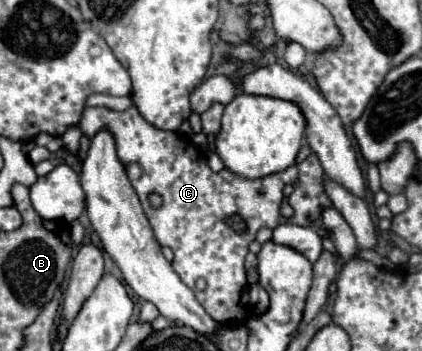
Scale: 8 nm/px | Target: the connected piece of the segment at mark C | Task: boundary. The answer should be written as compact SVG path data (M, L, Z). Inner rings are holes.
M86 107L80 119L80 127L88 137L98 133L102 127L108 127L114 133L118 157L126 165L128 179L142 201L144 213L154 229L158 243L174 251L174 271L192 291L198 277L204 277L208 281L206 289L196 293L196 299L214 321L224 325L242 325L250 317L244 257L248 253L248 245L256 239L258 229L274 229L282 225L282 199L288 199L288 203L294 207L296 213L290 223L296 225L312 225L326 207L332 207L330 197L324 189L326 175L318 161L318 155L314 153L310 153L306 161L292 165L286 171L262 179L246 179L228 169L212 173L206 159L190 141L178 133L152 127L140 119L136 107L130 107L122 113L106 107ZM288 183L296 183L296 189L286 197L284 187ZM152 193L158 193L162 197L160 207L150 205L148 197ZM234 213L242 215L248 223L248 231L244 235L234 233L224 223L224 217Z

